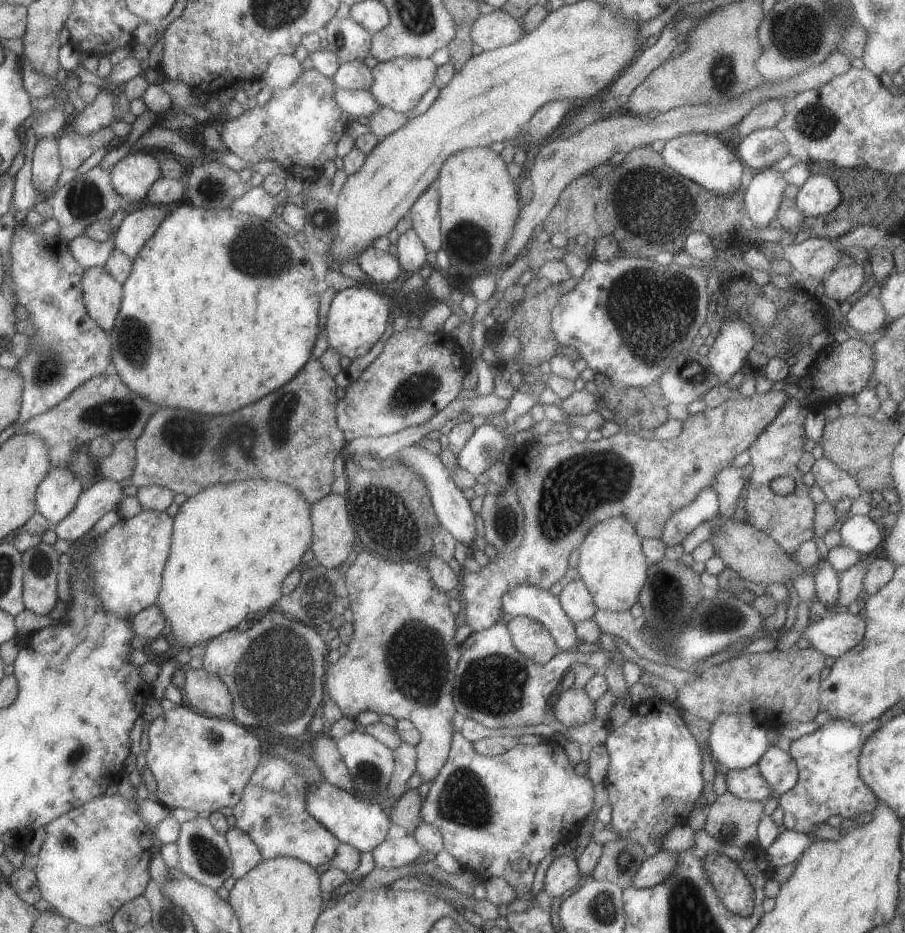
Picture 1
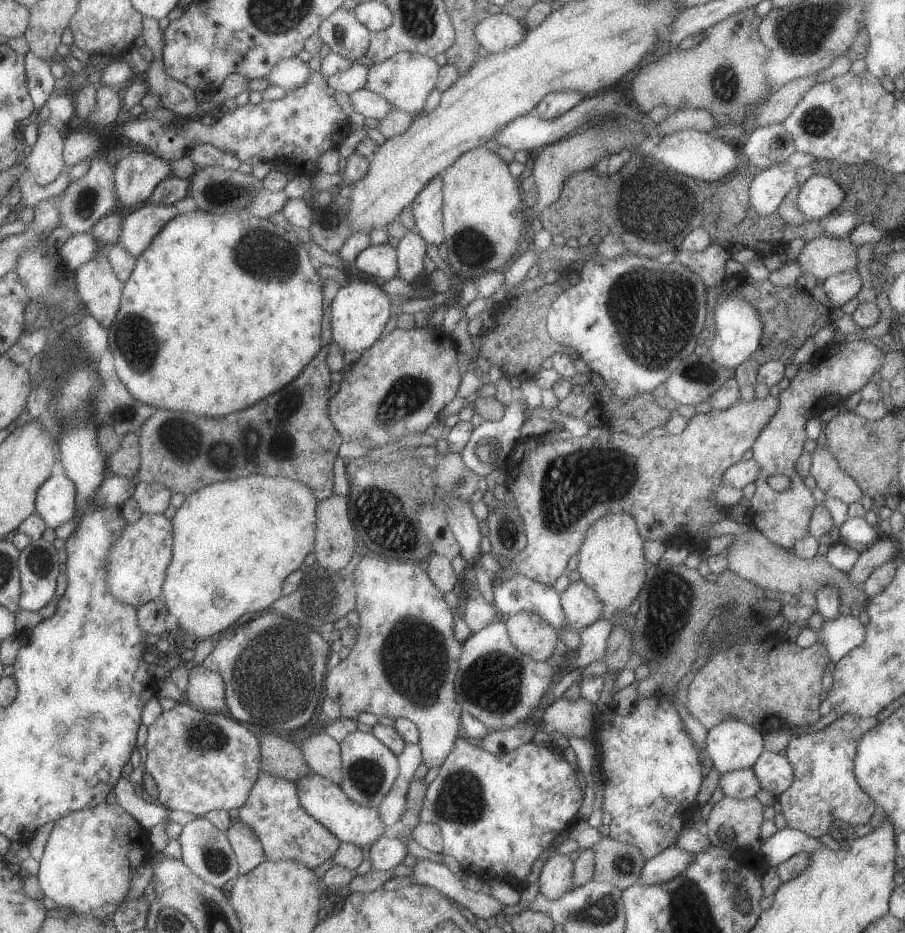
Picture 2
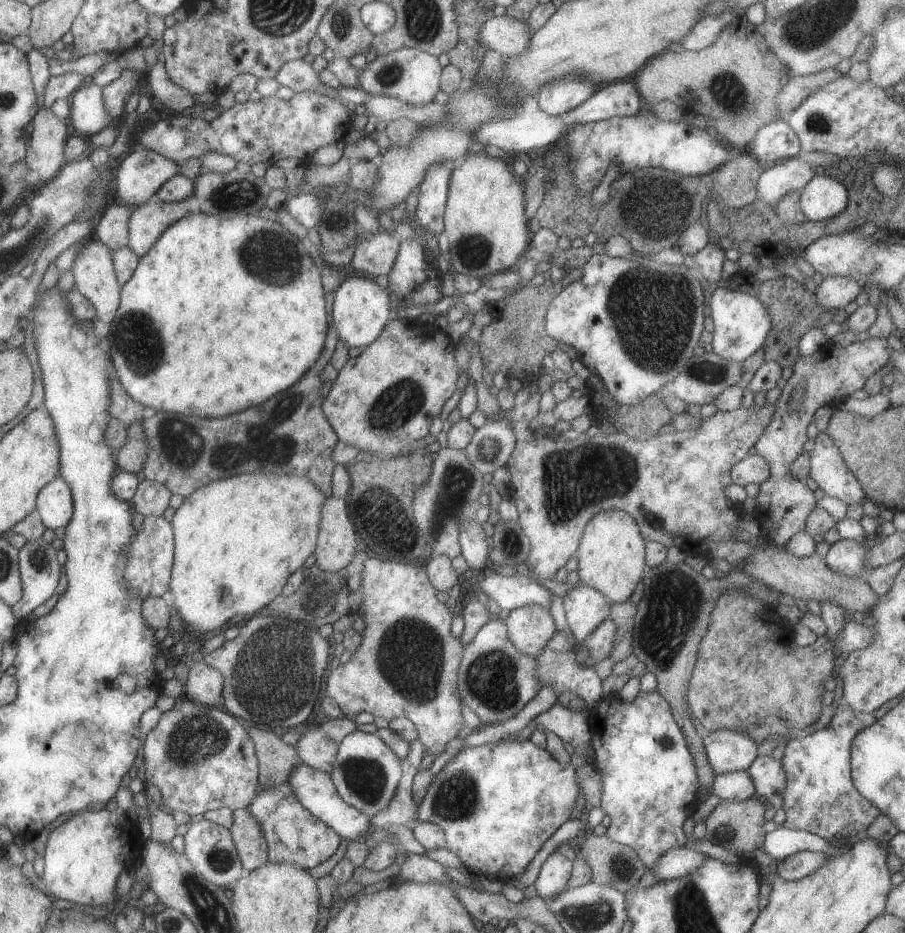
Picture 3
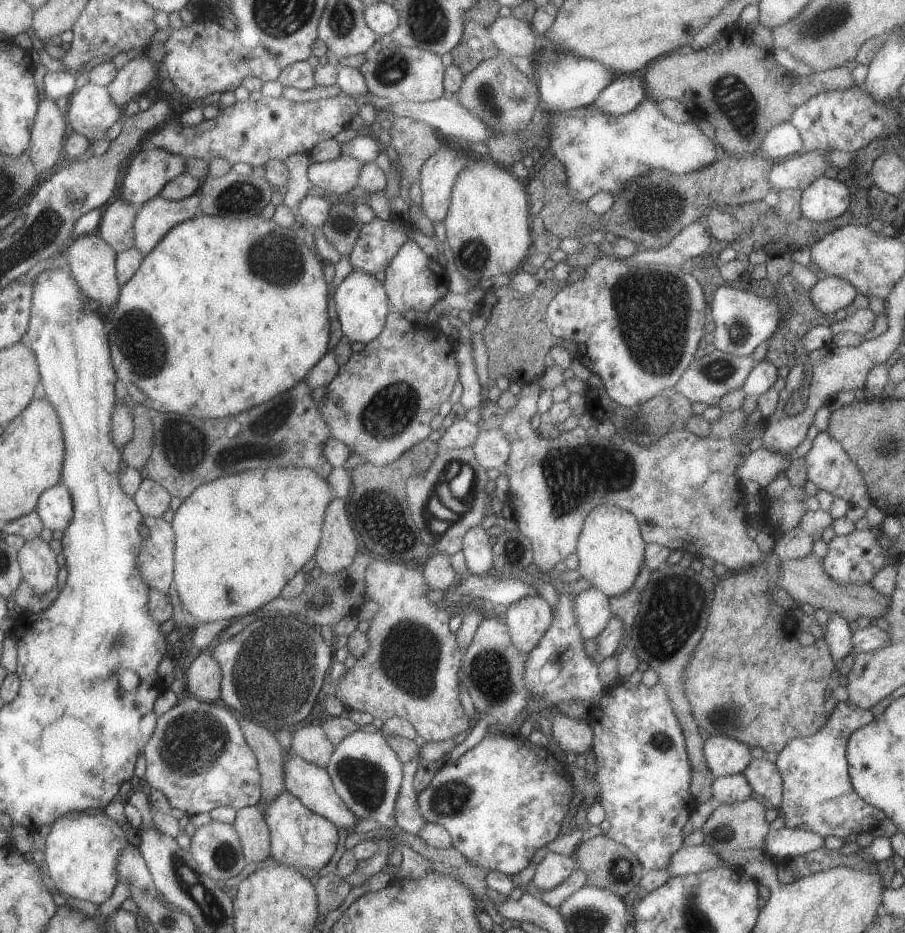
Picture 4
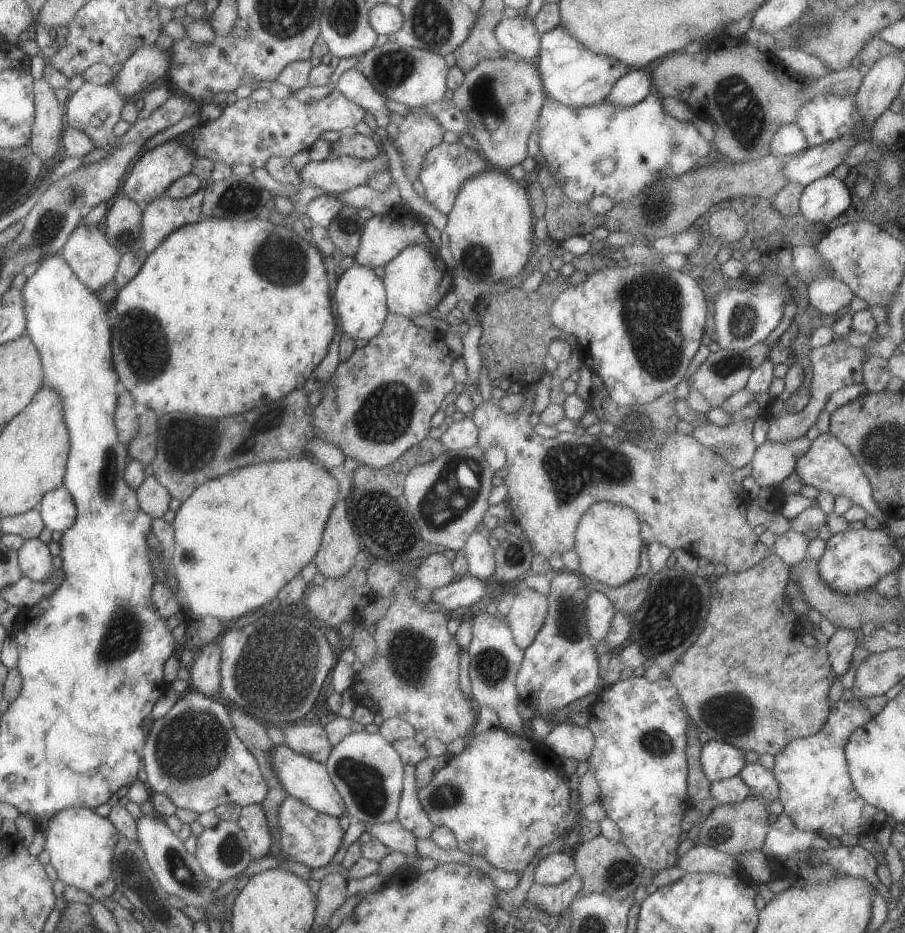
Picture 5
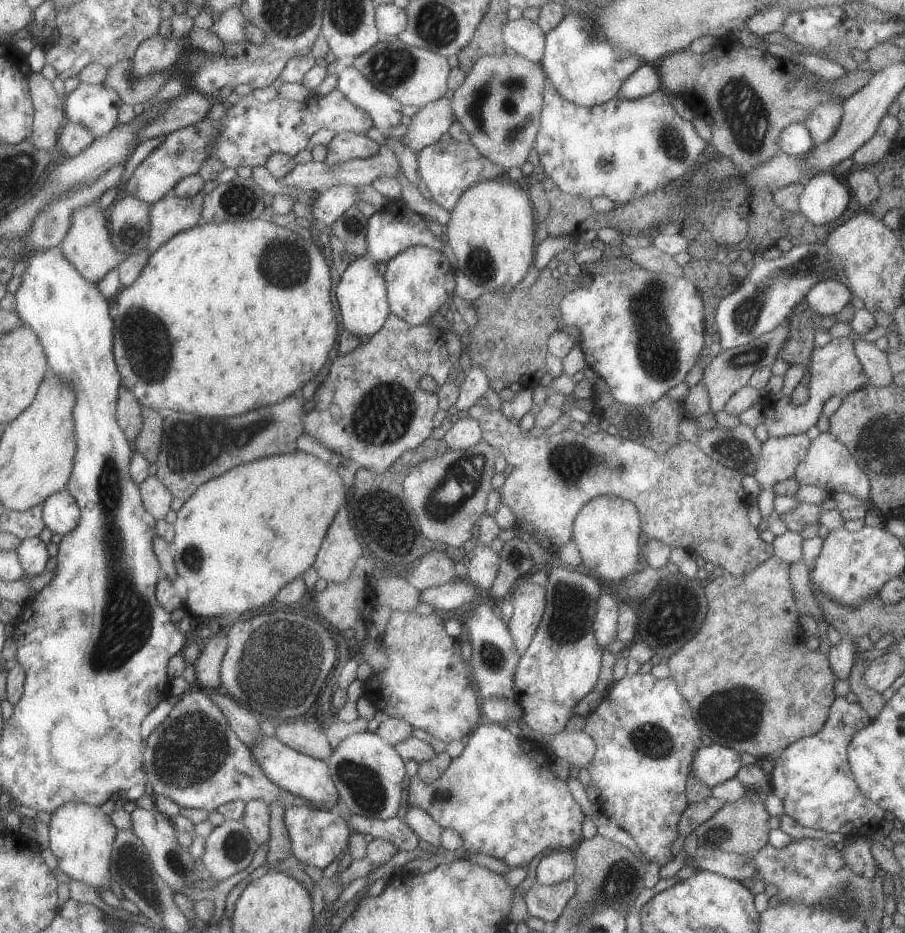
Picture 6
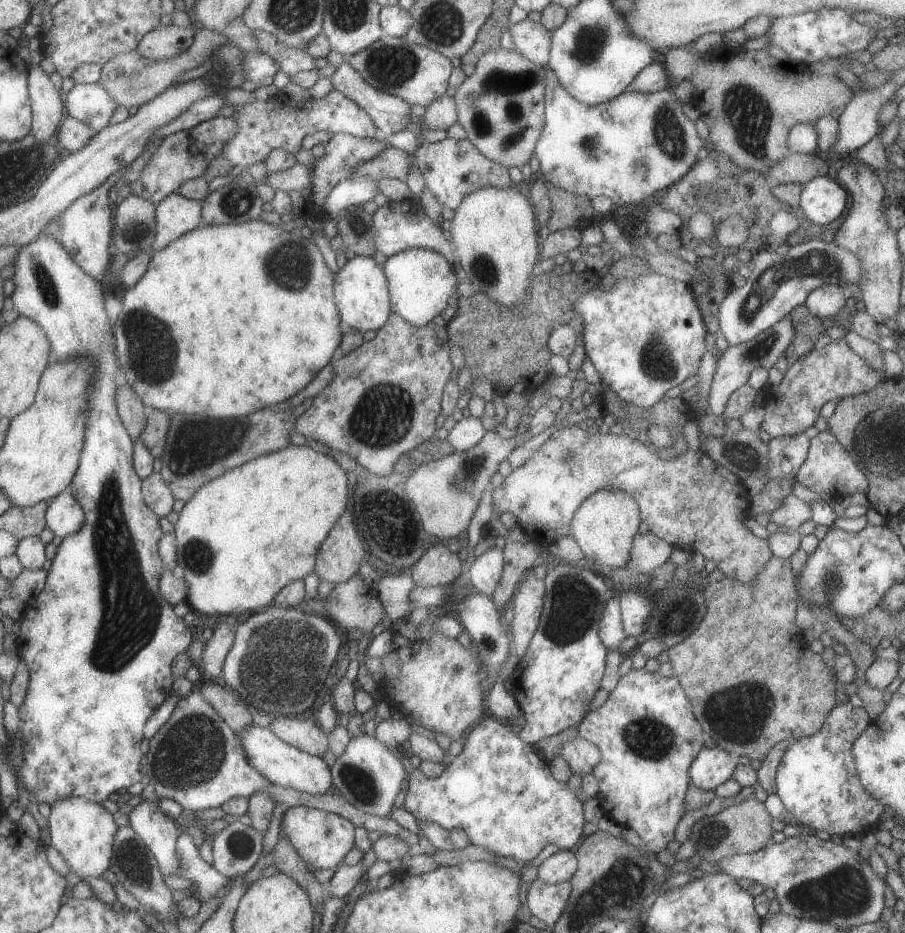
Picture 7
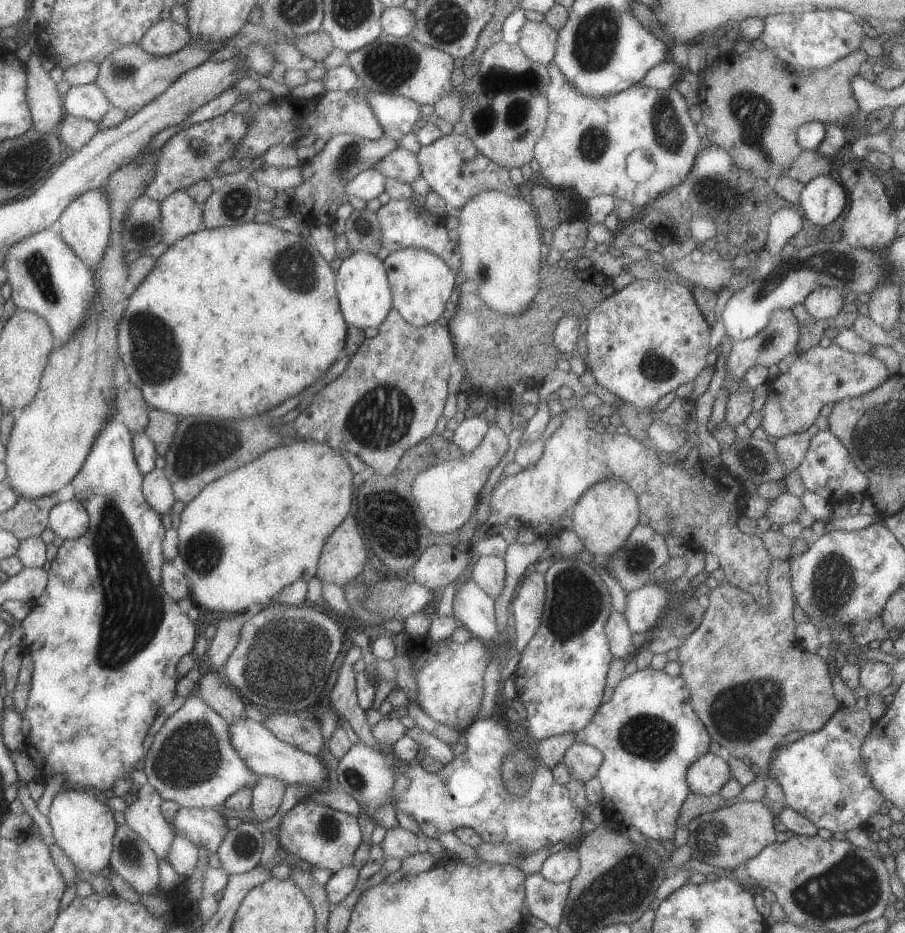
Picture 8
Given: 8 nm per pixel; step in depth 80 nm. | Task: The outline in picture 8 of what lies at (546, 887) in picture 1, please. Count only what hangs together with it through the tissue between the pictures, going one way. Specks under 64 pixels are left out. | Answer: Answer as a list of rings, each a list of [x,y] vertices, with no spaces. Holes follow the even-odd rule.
[[[565,846],[544,860],[539,874],[552,883],[567,883],[577,874],[579,867],[576,849]]]

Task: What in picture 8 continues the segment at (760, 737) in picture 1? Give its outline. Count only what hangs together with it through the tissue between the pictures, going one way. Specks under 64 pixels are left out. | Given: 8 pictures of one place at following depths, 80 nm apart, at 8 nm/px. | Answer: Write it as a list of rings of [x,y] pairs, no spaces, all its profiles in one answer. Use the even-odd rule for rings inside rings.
[[[707,752],[694,760],[686,770],[689,792],[701,796],[718,793],[729,777],[730,768],[723,753]]]

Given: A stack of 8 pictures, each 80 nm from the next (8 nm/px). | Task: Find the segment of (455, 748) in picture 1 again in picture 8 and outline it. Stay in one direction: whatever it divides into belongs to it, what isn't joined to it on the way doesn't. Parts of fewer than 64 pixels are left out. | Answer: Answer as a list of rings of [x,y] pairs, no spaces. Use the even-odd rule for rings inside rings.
[[[477,718],[460,736],[466,746],[466,750],[454,756],[451,762],[442,765],[436,773],[427,772],[417,760],[418,744],[407,735],[403,735],[396,740],[388,754],[402,768],[403,774],[409,778],[408,785],[397,795],[393,801],[395,808],[401,812],[413,816],[419,830],[427,838],[436,838],[438,833],[453,832],[456,828],[470,828],[482,838],[485,843],[510,843],[520,844],[521,848],[527,853],[535,852],[539,848],[551,847],[557,842],[566,840],[567,846],[573,846],[580,839],[581,820],[585,818],[583,811],[574,806],[569,798],[569,791],[566,785],[558,785],[553,779],[551,769],[546,767],[535,754],[534,771],[530,780],[528,791],[520,797],[513,796],[504,786],[500,775],[500,764],[502,760],[516,749],[516,740],[511,738],[510,732],[503,723],[499,723],[495,718]]]

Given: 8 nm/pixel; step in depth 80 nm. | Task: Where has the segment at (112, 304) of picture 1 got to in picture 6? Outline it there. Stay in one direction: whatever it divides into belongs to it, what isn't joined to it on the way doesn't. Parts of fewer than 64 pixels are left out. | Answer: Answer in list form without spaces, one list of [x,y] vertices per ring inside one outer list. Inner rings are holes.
[[[98,198],[78,206],[71,211],[70,225],[61,239],[60,251],[62,255],[75,267],[85,280],[97,283],[105,273],[127,258],[126,254],[117,252],[110,243],[107,212],[103,212],[98,205]]]

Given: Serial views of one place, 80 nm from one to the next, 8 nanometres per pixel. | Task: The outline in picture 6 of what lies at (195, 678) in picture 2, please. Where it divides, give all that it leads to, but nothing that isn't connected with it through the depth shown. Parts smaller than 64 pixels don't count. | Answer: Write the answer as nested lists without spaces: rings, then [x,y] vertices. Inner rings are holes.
[[[217,628],[203,646],[200,655],[194,663],[194,673],[196,676],[194,687],[203,688],[206,691],[221,689],[220,684],[220,664],[225,654],[227,637],[218,633]]]

